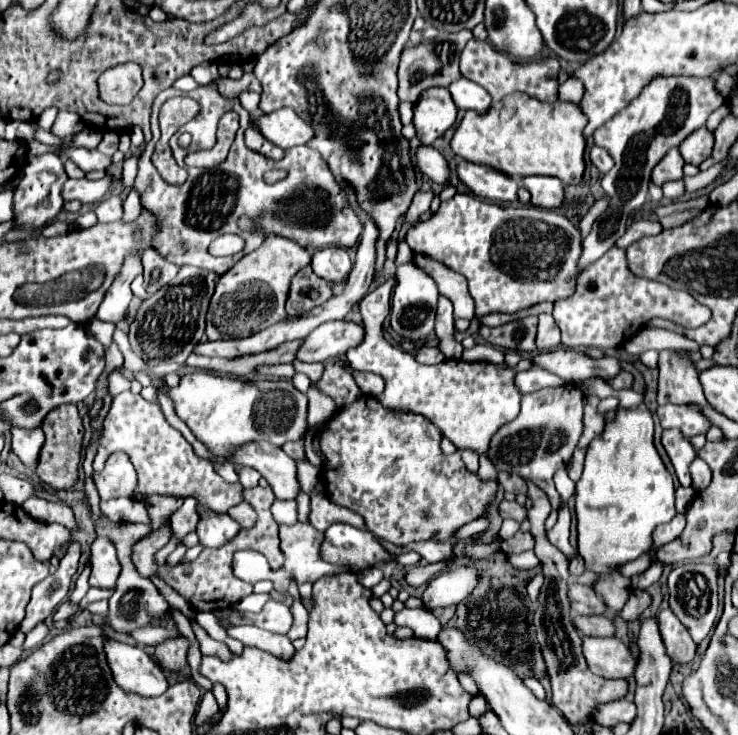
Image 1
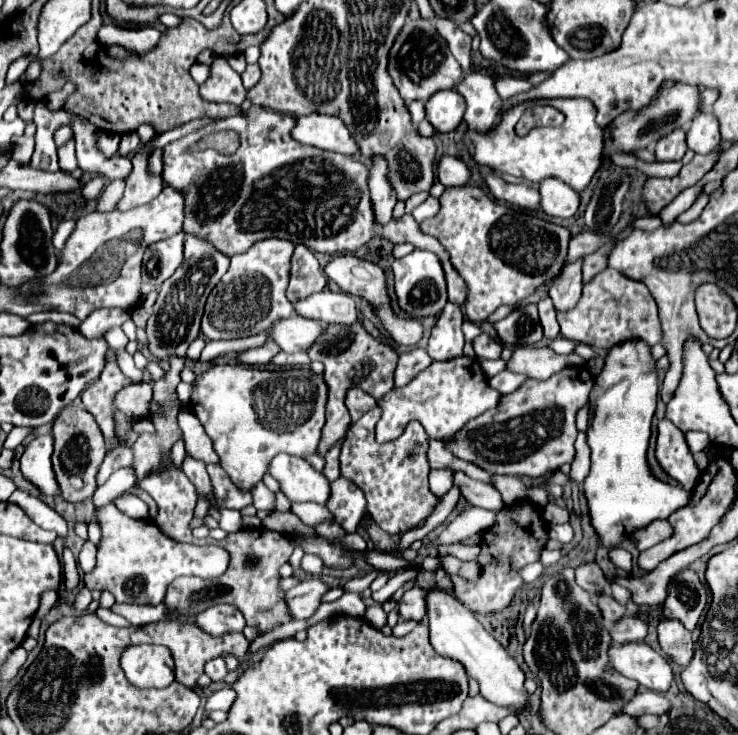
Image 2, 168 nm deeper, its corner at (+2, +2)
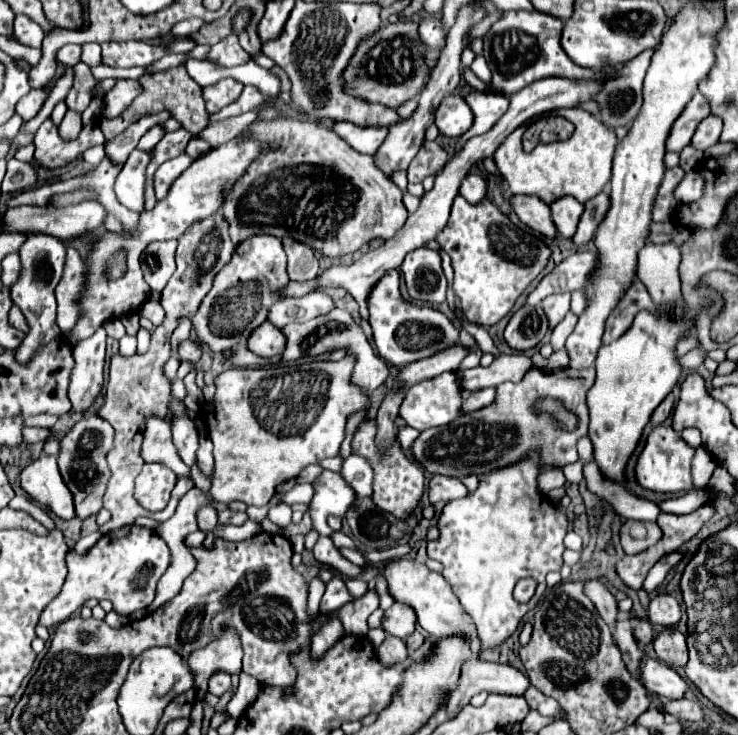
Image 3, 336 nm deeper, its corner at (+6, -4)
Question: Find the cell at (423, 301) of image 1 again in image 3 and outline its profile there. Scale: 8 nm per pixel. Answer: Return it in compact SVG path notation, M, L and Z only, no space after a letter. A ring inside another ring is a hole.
M418 248L410 252L404 258L400 272L410 300L422 304L442 304L446 300L446 278L436 250Z

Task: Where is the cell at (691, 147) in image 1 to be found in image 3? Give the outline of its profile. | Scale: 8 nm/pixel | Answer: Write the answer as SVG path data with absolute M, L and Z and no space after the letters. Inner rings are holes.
M708 116L700 122L700 126L696 128L694 136L692 136L692 146L696 150L708 150L710 146L714 146L720 138L720 132L722 132L722 120L718 116Z

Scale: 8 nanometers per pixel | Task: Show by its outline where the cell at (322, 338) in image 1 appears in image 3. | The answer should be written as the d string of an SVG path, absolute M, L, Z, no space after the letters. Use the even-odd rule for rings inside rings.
M264 322L254 334L248 338L248 348L264 358L280 356L286 348L286 336L282 334L280 328L276 328L270 322Z

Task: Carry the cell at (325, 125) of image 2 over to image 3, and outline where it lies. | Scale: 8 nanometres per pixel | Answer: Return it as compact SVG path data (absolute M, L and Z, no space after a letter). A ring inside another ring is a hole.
M336 122L332 130L360 154L374 154L388 134L388 128L358 128L350 122Z

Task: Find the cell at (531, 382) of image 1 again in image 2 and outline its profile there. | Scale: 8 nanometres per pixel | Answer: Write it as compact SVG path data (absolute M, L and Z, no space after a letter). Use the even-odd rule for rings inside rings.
M504 370L504 372L500 372L500 374L490 378L490 388L498 390L500 394L508 394L508 392L514 392L516 388L520 388L524 380L526 380L526 376Z

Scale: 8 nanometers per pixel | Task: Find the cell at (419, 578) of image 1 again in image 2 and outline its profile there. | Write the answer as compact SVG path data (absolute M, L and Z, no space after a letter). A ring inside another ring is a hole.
M373 570L370 574L367 574L361 578L356 577L348 581L344 589L346 592L357 592L363 593L365 590L368 590L371 583L375 580L375 578L380 574L379 571Z

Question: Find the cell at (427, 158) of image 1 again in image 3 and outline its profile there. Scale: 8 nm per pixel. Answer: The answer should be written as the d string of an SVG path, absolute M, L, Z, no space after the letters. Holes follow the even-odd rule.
M468 174L460 184L460 196L464 196L470 204L482 200L486 196L486 180L480 174Z

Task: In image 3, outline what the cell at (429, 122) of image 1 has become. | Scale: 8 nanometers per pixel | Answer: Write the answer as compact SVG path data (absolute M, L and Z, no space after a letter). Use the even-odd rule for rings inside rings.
M446 96L436 110L436 126L440 134L458 138L472 126L472 110L462 96Z

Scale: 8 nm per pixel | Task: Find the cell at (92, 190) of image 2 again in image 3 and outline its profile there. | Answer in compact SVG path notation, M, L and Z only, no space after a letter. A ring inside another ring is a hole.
M160 112L160 114L154 114L154 116L144 116L138 122L134 122L132 126L128 126L120 136L106 142L104 148L106 148L106 156L110 158L110 162L116 164L116 166L122 166L126 162L126 158L130 156L130 152L136 148L142 134L146 130L150 130L154 124L158 124L162 120L168 120L168 118L170 118L168 112Z

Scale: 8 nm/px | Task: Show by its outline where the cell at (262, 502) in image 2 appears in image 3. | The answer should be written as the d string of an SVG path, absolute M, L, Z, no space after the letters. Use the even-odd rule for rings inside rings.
M288 504L270 506L270 510L268 510L268 520L272 520L274 524L280 524L280 526L288 526L290 516L292 516L292 510L290 510Z

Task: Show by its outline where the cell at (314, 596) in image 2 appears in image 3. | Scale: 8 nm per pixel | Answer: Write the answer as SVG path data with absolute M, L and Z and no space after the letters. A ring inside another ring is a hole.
M332 578L330 582L326 582L326 592L320 600L320 614L328 614L328 612L334 612L338 608L342 608L346 602L354 600L350 596L350 592L346 590L346 584L344 580L340 578Z

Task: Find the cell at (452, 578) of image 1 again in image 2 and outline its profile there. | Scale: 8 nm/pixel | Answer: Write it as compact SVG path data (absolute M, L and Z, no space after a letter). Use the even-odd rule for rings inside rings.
M414 586L404 592L404 596L398 600L398 614L400 620L416 620L420 622L426 614L426 602L424 602L424 590Z

